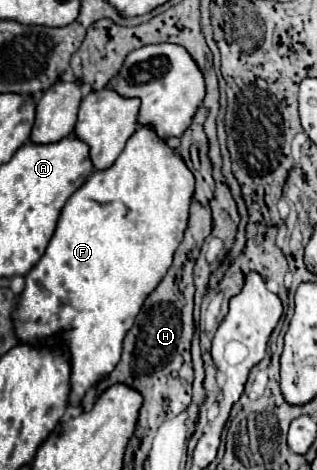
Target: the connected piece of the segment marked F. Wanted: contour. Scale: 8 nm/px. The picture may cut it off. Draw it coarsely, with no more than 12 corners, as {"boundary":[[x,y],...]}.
{"boundary":[[141,125],[65,203],[33,277],[65,313],[69,403],[107,379],[189,219]]}

